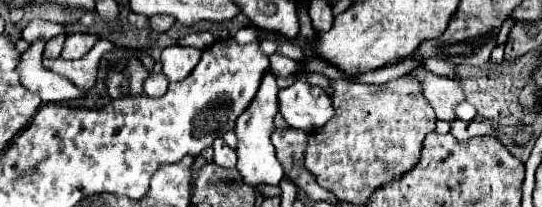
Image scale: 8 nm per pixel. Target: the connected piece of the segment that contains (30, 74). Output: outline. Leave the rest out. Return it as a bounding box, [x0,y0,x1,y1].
[18,42,88,104]

